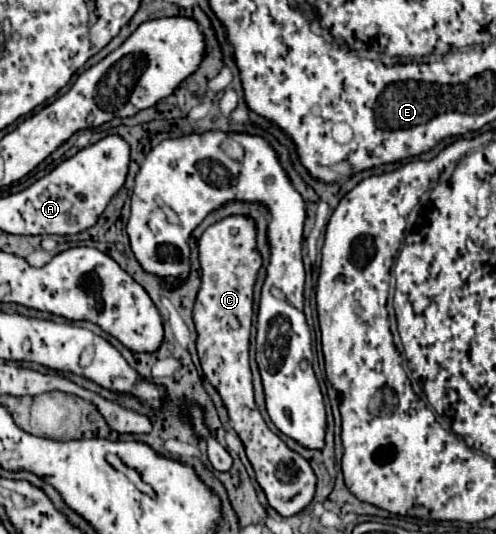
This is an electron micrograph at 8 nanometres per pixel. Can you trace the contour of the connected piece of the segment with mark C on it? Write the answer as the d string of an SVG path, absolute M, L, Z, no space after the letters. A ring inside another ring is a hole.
M229 216L209 226L199 238L199 262L201 286L193 308L193 322L203 374L219 392L229 414L229 426L239 434L245 454L255 470L255 478L271 508L275 508L281 516L293 516L313 500L315 472L301 454L293 452L277 434L269 430L255 404L249 345L253 284L261 268L261 256L255 250L253 220L245 216Z

